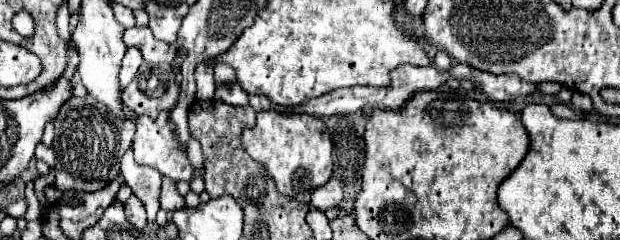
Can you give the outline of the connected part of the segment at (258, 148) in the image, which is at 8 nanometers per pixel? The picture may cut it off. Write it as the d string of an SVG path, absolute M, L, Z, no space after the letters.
M277 110L259 112L255 126L243 132L243 148L253 160L267 168L281 194L301 202L309 202L311 192L327 184L333 174L333 142L329 130L321 118L309 114L281 114Z

